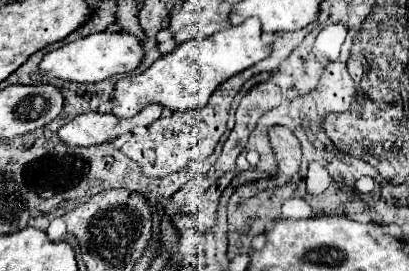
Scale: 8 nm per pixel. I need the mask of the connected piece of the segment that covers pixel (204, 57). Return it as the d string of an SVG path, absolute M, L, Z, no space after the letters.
M249 17L245 23L213 33L211 37L185 41L173 53L157 59L145 73L119 79L113 91L117 107L111 113L117 117L133 117L149 103L161 103L163 107L169 107L173 111L199 109L207 105L211 93L223 81L263 61L269 55L271 45L265 45L261 41L261 21L257 17Z

